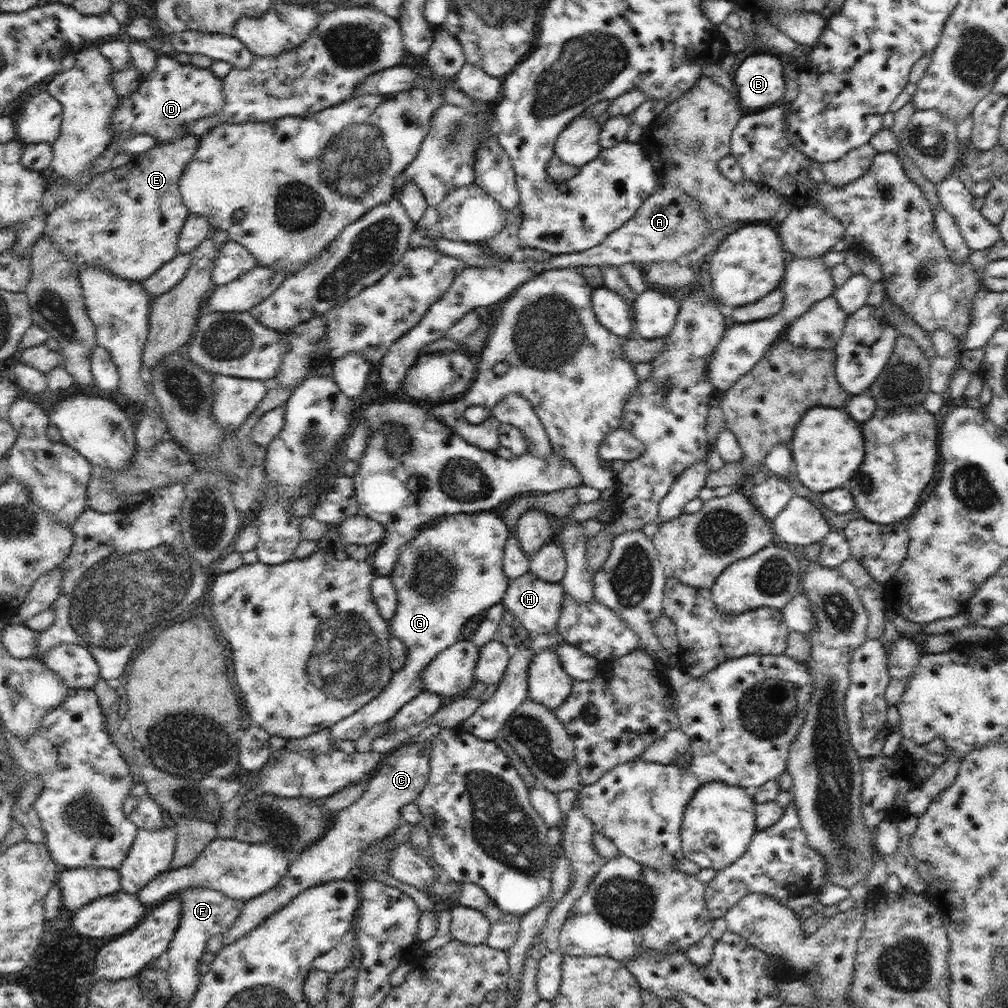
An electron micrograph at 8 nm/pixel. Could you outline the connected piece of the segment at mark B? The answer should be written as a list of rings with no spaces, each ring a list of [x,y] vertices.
[[[777,53],[776,56],[770,56],[770,54],[750,56],[750,58],[745,58],[742,61],[733,78],[742,108],[766,108],[778,103],[778,100],[782,102],[786,81],[783,68],[784,61],[785,58]]]

